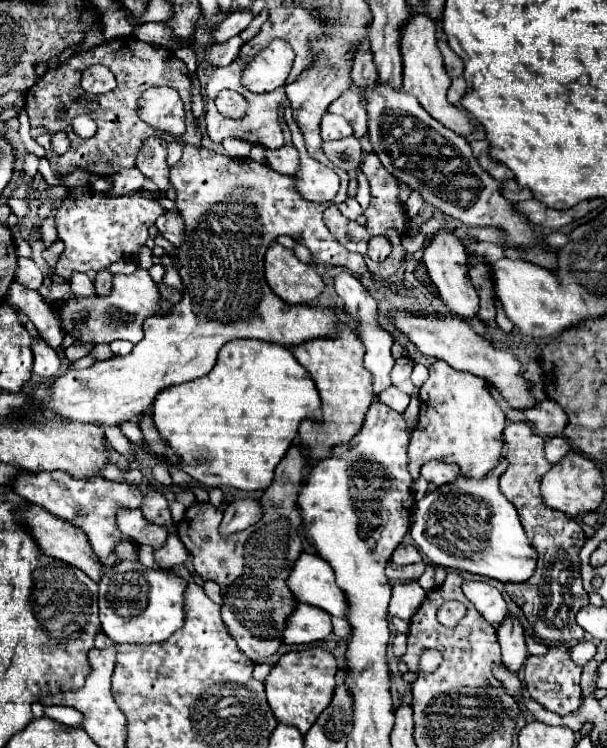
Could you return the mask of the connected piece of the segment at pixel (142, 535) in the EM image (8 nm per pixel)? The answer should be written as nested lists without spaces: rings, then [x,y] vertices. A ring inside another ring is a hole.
[[[119,507],[117,527],[119,527],[119,531],[123,531],[123,535],[127,535],[129,539],[133,539],[139,545],[149,545],[153,551],[163,547],[163,543],[167,541],[167,529],[161,525],[149,523],[143,517],[139,507],[137,509]]]

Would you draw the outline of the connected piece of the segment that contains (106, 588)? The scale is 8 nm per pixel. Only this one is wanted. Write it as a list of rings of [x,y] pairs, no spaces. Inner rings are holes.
[[[121,561],[113,567],[113,571],[115,573],[109,575],[107,569],[99,583],[99,619],[103,625],[103,633],[113,643],[161,643],[169,639],[179,627],[183,627],[183,579],[169,575],[169,571],[145,569],[139,561]]]

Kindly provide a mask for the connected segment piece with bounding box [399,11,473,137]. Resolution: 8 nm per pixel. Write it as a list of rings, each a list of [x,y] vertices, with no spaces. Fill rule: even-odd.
[[[413,11],[409,15],[409,19],[403,23],[401,27],[401,57],[403,57],[403,91],[407,91],[409,95],[413,95],[421,107],[433,117],[437,119],[441,125],[445,125],[447,129],[455,131],[457,135],[469,135],[473,131],[473,125],[469,121],[469,117],[457,109],[455,105],[451,105],[445,97],[449,85],[451,85],[451,79],[449,75],[445,73],[445,67],[443,67],[443,57],[437,49],[437,25],[435,21],[427,15],[427,13],[417,13]]]

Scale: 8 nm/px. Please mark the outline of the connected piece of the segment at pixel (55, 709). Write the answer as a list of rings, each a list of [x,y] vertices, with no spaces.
[[[51,705],[45,709],[45,717],[55,719],[63,725],[71,725],[71,727],[79,727],[83,723],[83,715],[79,711],[75,711],[73,707],[63,707],[63,705]]]

